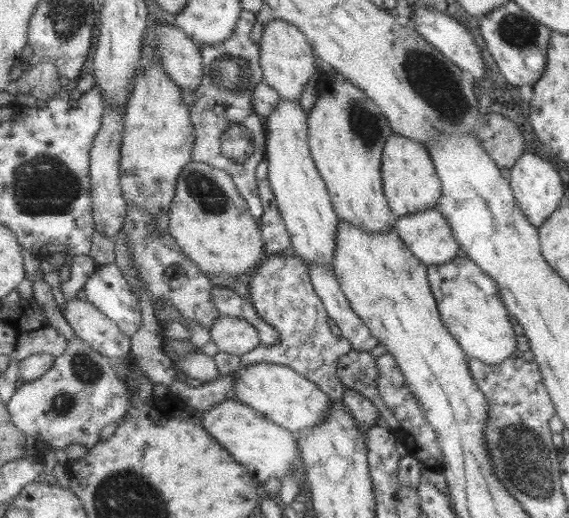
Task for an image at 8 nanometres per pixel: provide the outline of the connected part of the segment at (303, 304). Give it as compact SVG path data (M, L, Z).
M290 251L286 255L266 255L248 278L251 302L257 313L279 333L279 343L256 347L241 358L241 366L280 364L295 369L312 380L328 397L344 398L346 386L339 378L339 361L353 349L347 338L336 336L328 324L328 311L311 281L309 263Z

